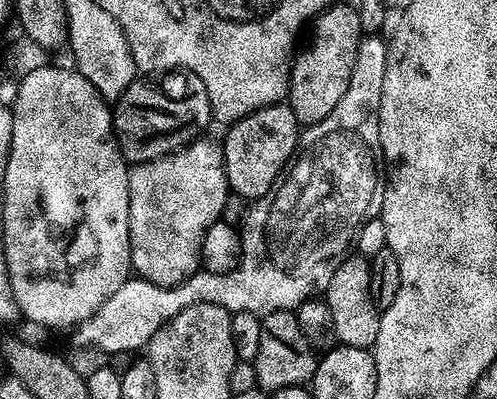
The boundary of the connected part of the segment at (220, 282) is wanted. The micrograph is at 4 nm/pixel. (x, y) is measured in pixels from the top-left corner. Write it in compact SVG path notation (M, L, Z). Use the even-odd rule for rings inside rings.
M377 34L362 35L359 42L359 50L355 54L355 70L351 70L351 86L347 86L347 90L343 94L343 98L339 98L339 103L335 106L335 110L331 110L331 114L327 118L323 118L323 122L308 125L298 135L297 150L293 153L293 157L289 159L289 163L285 165L285 169L277 175L277 183L271 186L271 190L267 190L267 194L263 194L246 207L245 215L239 225L241 233L241 261L232 270L223 274L198 270L183 282L179 282L170 288L167 286L155 286L151 282L140 278L130 278L123 286L119 286L119 290L115 290L115 294L111 294L111 298L107 298L107 302L103 302L103 306L99 306L99 310L95 310L95 314L91 314L91 318L87 318L82 324L76 325L72 329L71 335L73 335L73 340L79 347L98 348L101 352L133 352L136 348L144 349L148 345L149 339L164 324L171 322L171 318L175 318L175 314L179 314L196 304L214 304L215 306L223 306L231 314L235 312L250 312L262 317L269 312L296 310L304 300L312 300L318 294L324 293L325 287L331 282L331 274L335 274L338 266L345 261L346 256L350 255L357 238L357 231L367 222L376 220L381 215L385 180L383 179L383 172L377 169L377 160L379 164L379 157L381 156L379 102L383 102L383 77L387 75L387 54L389 53L388 43L384 39L381 41L381 38Z

